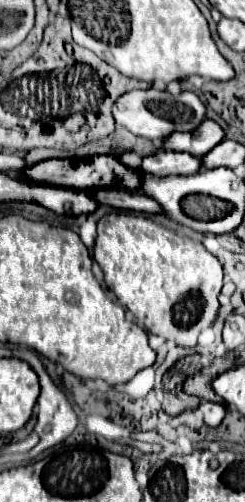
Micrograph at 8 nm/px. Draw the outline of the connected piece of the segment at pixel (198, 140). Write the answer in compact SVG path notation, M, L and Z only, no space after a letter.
M203 119L203 123L193 131L173 131L163 139L161 149L163 151L187 151L195 157L203 157L211 147L215 147L223 139L223 129L209 119Z

